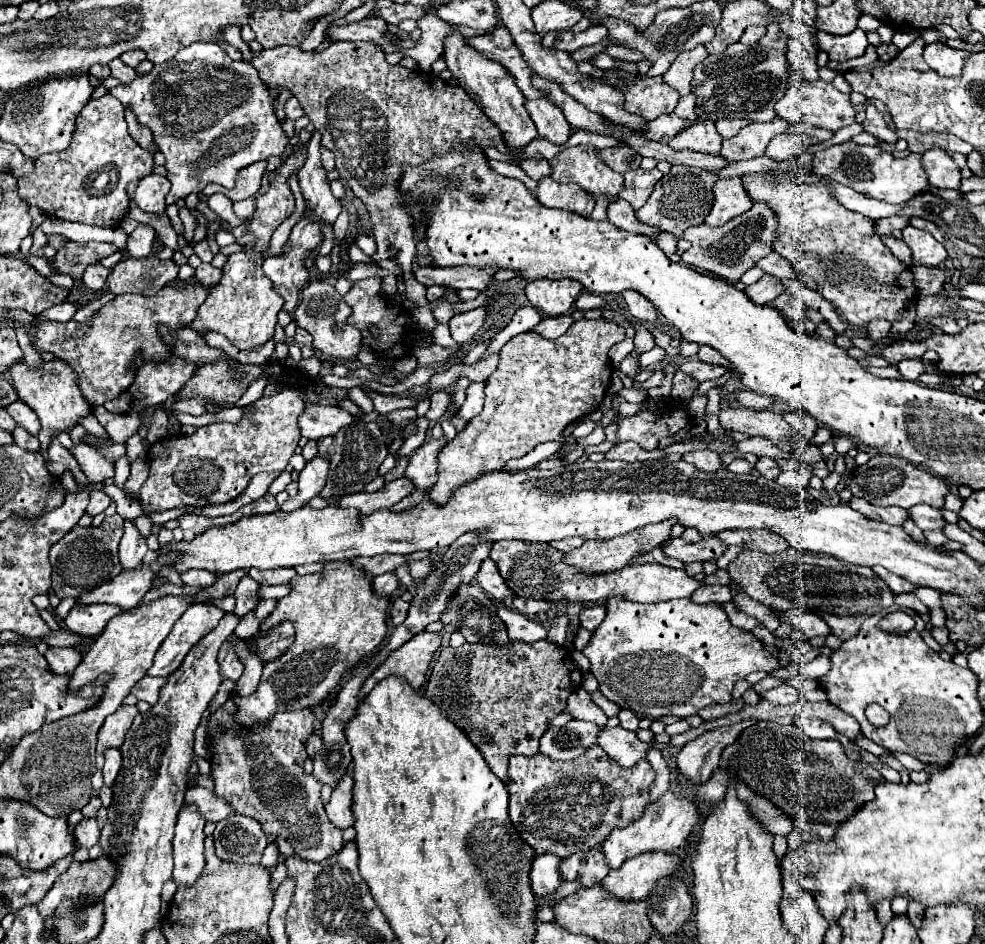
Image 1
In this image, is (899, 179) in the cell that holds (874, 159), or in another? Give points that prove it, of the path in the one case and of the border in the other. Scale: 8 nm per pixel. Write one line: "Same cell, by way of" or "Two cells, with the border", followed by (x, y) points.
Same cell, by way of (881, 178)

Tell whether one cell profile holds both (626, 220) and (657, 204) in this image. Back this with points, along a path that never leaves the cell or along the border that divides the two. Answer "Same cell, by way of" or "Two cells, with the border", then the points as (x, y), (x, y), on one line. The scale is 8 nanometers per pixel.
Two cells, with the border (636, 211), (636, 217), (638, 218), (638, 221), (641, 221), (642, 223), (645, 223), (649, 226), (657, 227), (658, 229), (664, 230), (666, 233)

